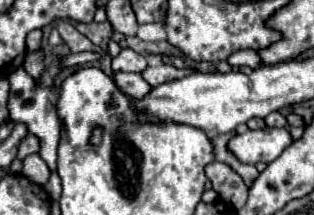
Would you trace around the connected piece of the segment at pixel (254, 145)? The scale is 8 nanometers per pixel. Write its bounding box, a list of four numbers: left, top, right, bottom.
[229,127,293,163]

